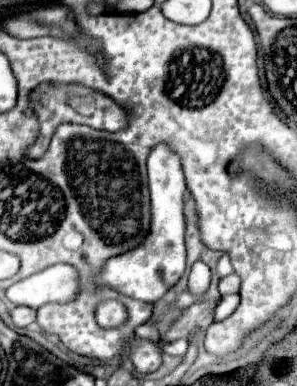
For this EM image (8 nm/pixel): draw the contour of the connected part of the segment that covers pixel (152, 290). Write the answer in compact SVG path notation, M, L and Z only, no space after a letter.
M158 144L150 152L148 184L150 184L150 200L152 200L152 208L150 208L152 218L150 218L148 234L136 248L130 248L128 252L106 260L104 268L100 268L100 272L94 272L94 284L100 288L108 286L134 300L158 302L180 280L186 268L186 250L184 250L186 224L182 214L186 182L184 182L178 156L166 144Z

